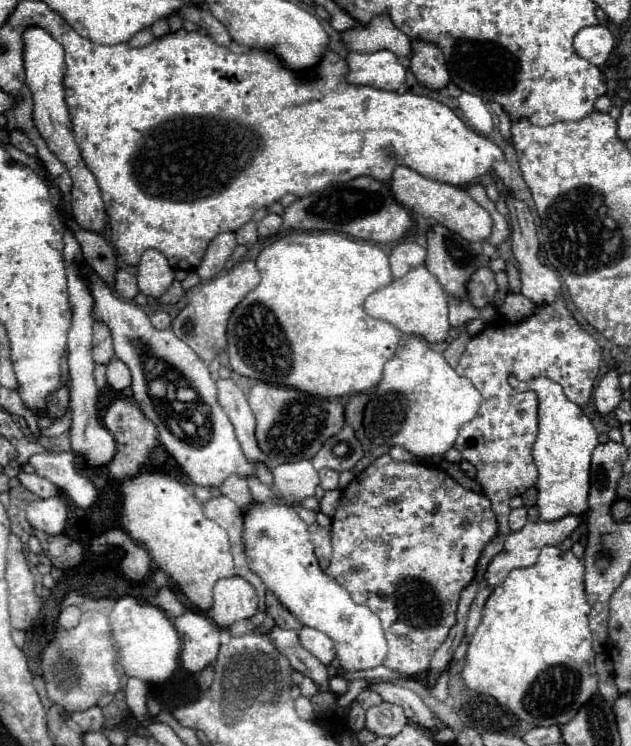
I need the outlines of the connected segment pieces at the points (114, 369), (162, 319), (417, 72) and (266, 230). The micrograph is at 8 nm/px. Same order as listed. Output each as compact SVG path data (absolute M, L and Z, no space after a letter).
M111 359L109 367L107 367L107 381L117 391L129 387L131 385L131 373L129 373L127 365L119 359Z
M159 310L155 312L151 317L150 320L154 327L157 329L166 329L171 326L172 323L172 318L170 315L164 311L164 310Z
M413 41L411 71L417 81L429 89L443 89L449 83L449 73L445 67L443 53L433 43Z
M269 213L263 221L257 223L257 229L259 229L259 235L261 235L261 237L269 237L269 235L275 235L275 233L277 233L279 225L281 225L281 217Z

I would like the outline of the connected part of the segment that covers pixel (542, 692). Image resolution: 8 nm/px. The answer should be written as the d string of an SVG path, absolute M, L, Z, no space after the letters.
M555 545L541 549L539 559L531 567L509 573L503 585L495 587L483 607L483 619L469 641L463 681L475 693L497 699L499 705L511 709L519 719L531 725L563 725L571 721L579 707L597 693L595 651L589 631L589 603L583 585L585 567L573 551L561 551Z

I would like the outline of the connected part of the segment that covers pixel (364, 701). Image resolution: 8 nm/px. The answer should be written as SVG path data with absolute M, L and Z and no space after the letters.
M365 689L359 697L359 703L363 705L363 709L369 709L369 707L373 707L373 705L379 705L383 699L381 699L381 695L379 693L375 693L373 689Z

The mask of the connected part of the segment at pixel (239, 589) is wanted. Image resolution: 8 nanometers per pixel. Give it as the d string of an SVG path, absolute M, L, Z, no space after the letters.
M227 577L215 583L213 607L209 617L219 627L231 627L239 619L249 619L257 613L257 593L243 577Z

